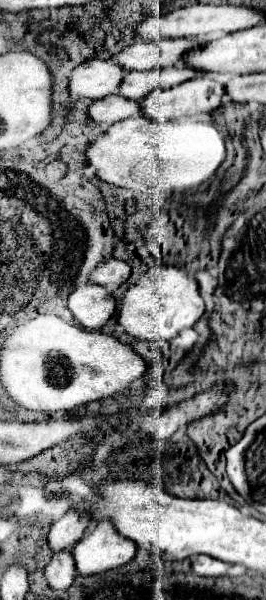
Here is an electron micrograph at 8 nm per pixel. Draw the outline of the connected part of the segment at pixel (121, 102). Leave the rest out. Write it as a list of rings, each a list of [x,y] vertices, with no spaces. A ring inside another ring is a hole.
[[[113,94],[113,96],[105,96],[101,100],[95,100],[89,106],[89,116],[99,122],[99,124],[113,124],[119,120],[125,120],[129,116],[137,116],[141,114],[141,106],[139,102],[121,98],[121,94]]]

